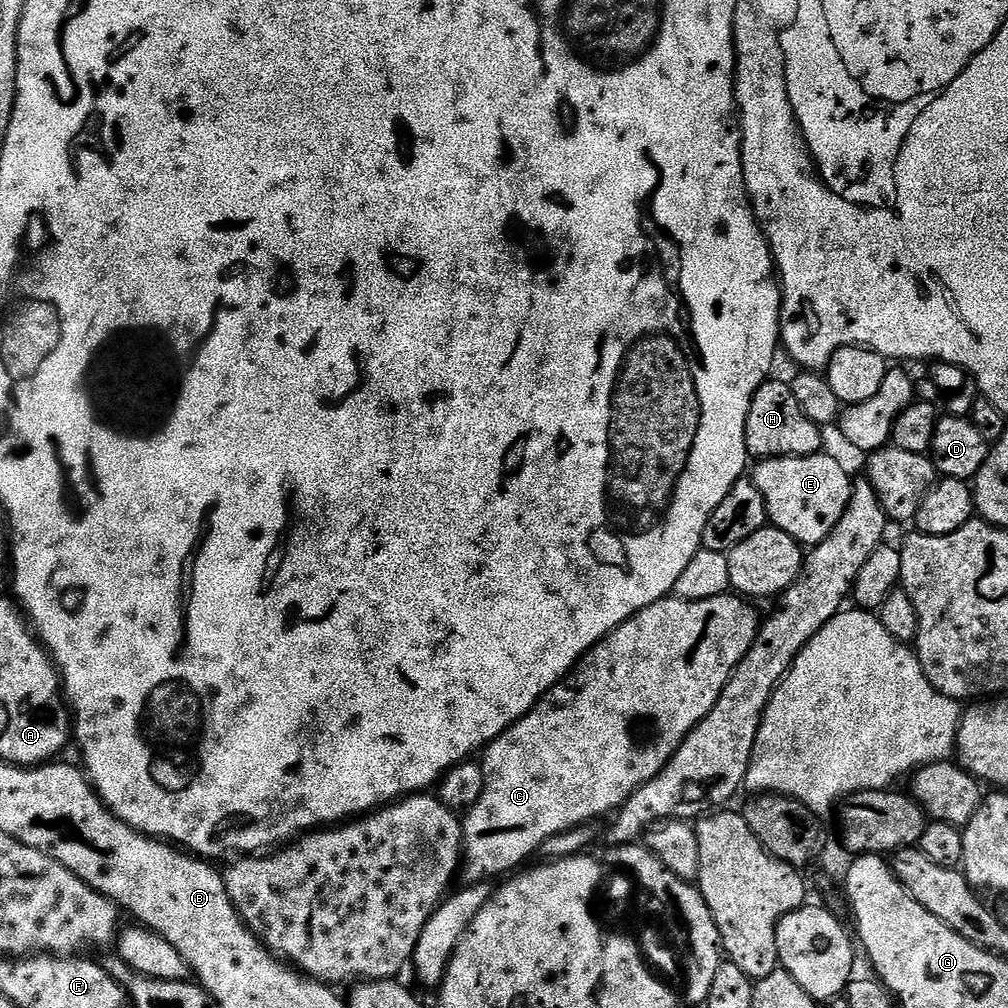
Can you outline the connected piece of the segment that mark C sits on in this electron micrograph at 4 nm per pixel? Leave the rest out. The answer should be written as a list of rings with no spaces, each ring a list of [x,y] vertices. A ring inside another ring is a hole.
[[[725,594],[706,598],[705,600],[681,600],[665,598],[638,610],[626,622],[622,622],[610,634],[603,636],[581,660],[575,668],[560,680],[547,694],[530,709],[518,723],[509,726],[506,731],[483,749],[482,767],[484,769],[484,785],[478,802],[467,809],[462,820],[464,830],[464,846],[462,849],[462,876],[468,884],[495,881],[495,876],[503,877],[512,874],[521,867],[523,860],[528,860],[539,853],[542,842],[546,838],[554,838],[554,834],[562,834],[566,830],[578,827],[579,824],[596,822],[599,816],[615,813],[638,791],[643,784],[650,782],[674,758],[674,754],[682,746],[682,742],[714,710],[714,702],[718,702],[718,694],[726,686],[730,674],[746,658],[750,646],[754,642],[756,632],[762,623],[761,617],[756,617],[753,605],[747,599],[736,594]]]

